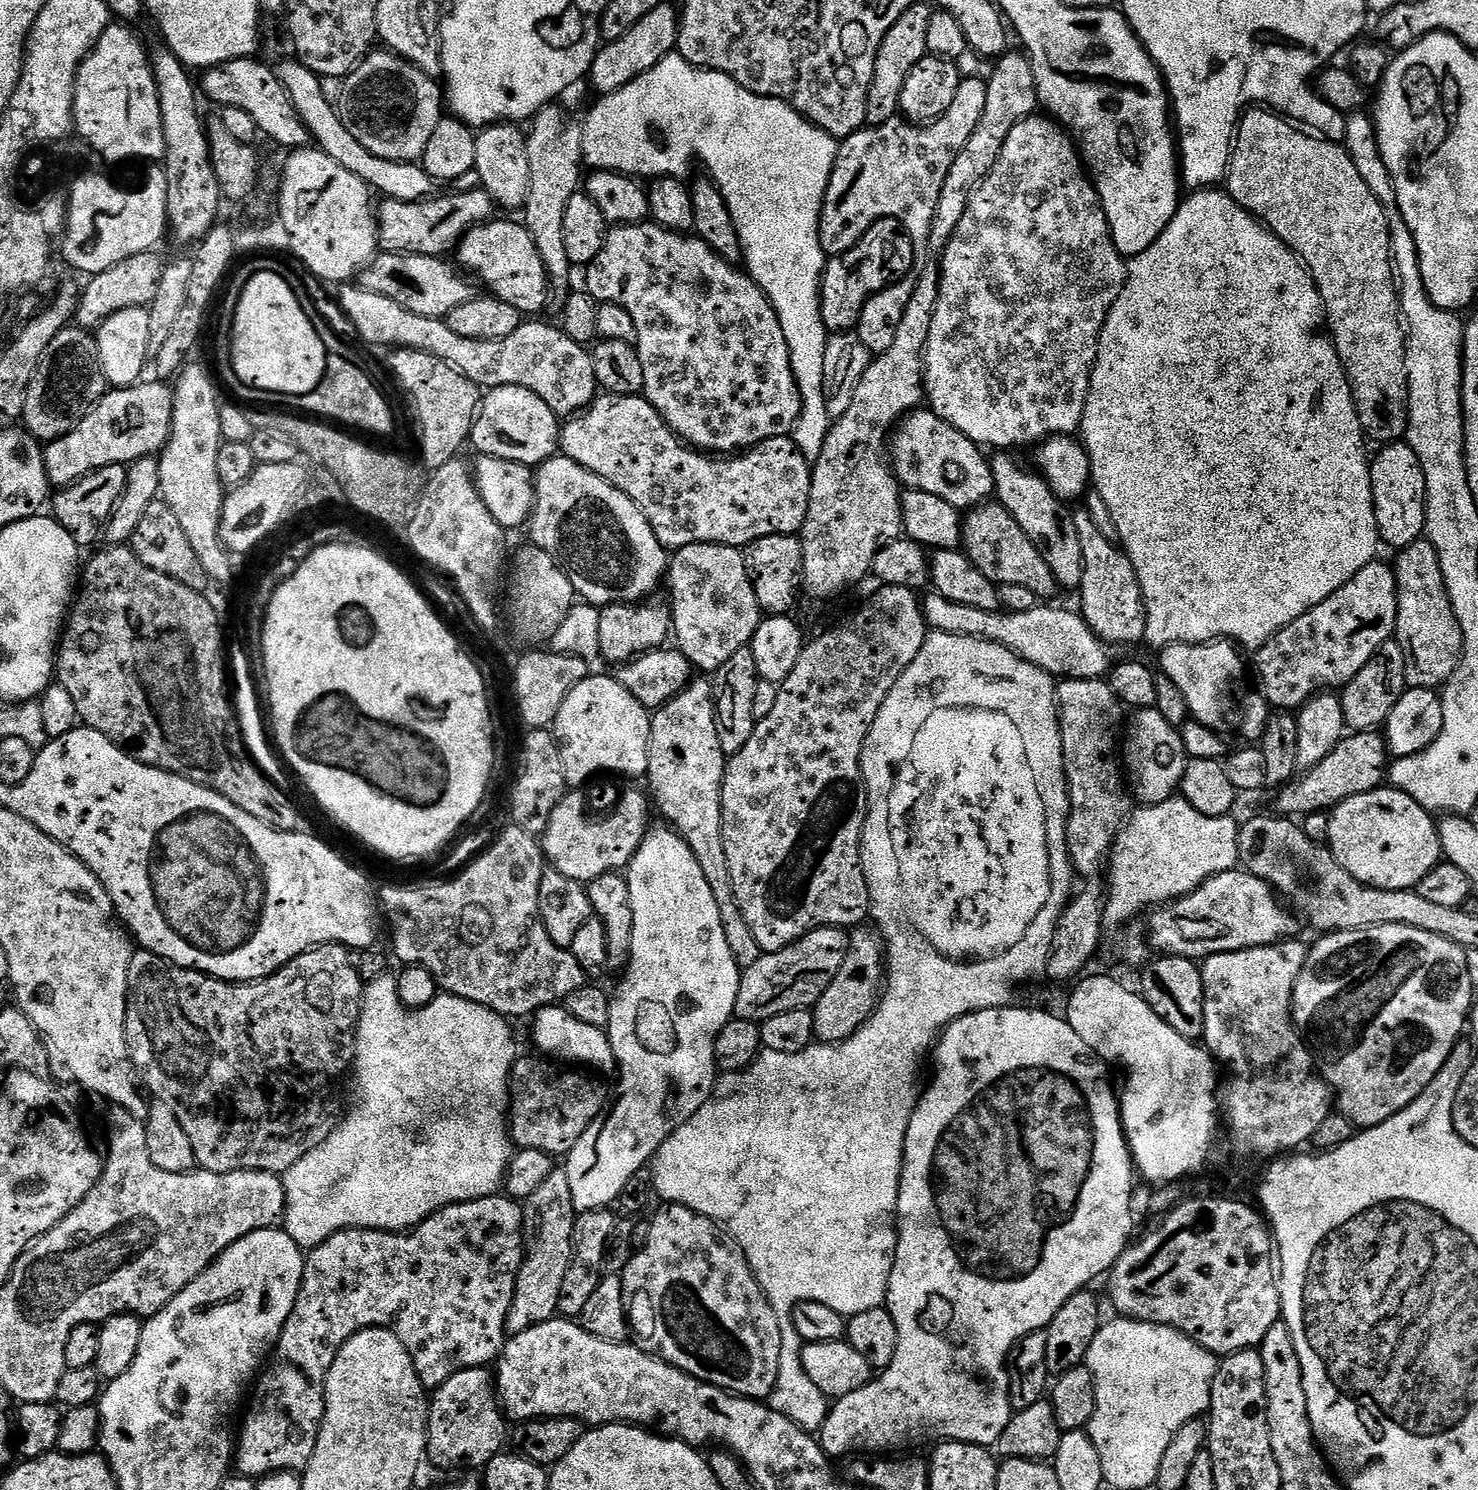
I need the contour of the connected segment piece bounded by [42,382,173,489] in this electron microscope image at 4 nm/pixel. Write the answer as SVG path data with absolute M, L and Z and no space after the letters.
M137 382L131 388L112 388L105 392L74 430L51 441L43 449L49 485L57 489L67 488L86 474L102 470L102 466L129 466L144 457L155 457L163 449L172 433L173 389L164 382L144 383Z

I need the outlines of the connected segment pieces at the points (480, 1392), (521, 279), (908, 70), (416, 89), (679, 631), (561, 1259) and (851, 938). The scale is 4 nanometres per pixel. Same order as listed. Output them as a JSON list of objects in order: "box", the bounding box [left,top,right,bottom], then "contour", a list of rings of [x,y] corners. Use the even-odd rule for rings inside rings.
[{"box":[428,1367,510,1469],"contour":[[[487,1367],[458,1370],[430,1396],[428,1405],[428,1455],[440,1468],[483,1469],[505,1451],[510,1428],[496,1391],[493,1373]]]},{"box":[454,218,550,318],"contour":[[[493,218],[487,224],[479,224],[467,232],[455,249],[454,256],[460,259],[459,267],[465,273],[471,274],[477,281],[484,280],[484,284],[489,293],[495,296],[497,300],[506,302],[514,306],[525,317],[536,318],[541,315],[540,311],[550,304],[550,281],[546,274],[546,268],[542,266],[542,254],[538,254],[538,246],[534,246],[534,238],[524,229],[523,223],[516,222],[511,224],[508,220],[499,220]]]},{"box":[866,2,932,126],"contour":[[[917,2],[910,6],[910,10],[906,10],[902,18],[898,18],[898,22],[894,22],[894,26],[890,26],[887,34],[881,38],[874,62],[874,78],[870,82],[870,94],[866,98],[866,118],[869,125],[879,126],[897,119],[906,78],[910,78],[914,66],[918,66],[918,62],[922,62],[922,58],[929,55],[926,33],[932,13],[931,7],[927,8],[924,2]]]},{"box":[338,50,446,163],"contour":[[[373,50],[349,76],[343,77],[343,82],[342,96],[338,105],[341,122],[370,154],[396,163],[423,161],[426,145],[430,143],[434,129],[446,116],[445,89],[433,77],[426,75],[423,70],[408,60],[403,60],[395,52]]]},{"box":[666,544,762,674],"contour":[[[691,544],[685,548],[675,549],[674,555],[671,557],[668,571],[666,573],[666,584],[672,587],[672,600],[670,599],[670,607],[672,610],[672,632],[674,633],[675,647],[683,656],[689,660],[693,669],[702,671],[704,674],[714,674],[722,666],[722,662],[726,662],[734,654],[738,654],[738,650],[749,647],[754,638],[754,630],[758,630],[762,613],[758,606],[758,598],[754,598],[754,586],[750,586],[750,578],[746,574],[746,562],[741,549],[731,548],[725,544]]]},{"box":[508,1170,577,1332],"contour":[[[554,1170],[530,1198],[523,1201],[524,1260],[516,1275],[514,1302],[508,1315],[508,1332],[525,1332],[553,1319],[560,1307],[562,1282],[572,1261],[572,1235],[577,1211],[570,1198],[570,1178],[567,1171]]]},{"box":[811,923,886,1044],"contour":[[[871,923],[856,925],[848,932],[846,962],[838,969],[834,982],[826,986],[826,994],[818,998],[811,1009],[814,1018],[814,1037],[821,1044],[840,1044],[848,1040],[872,1016],[880,1002],[886,983],[886,957],[884,939]]]}]

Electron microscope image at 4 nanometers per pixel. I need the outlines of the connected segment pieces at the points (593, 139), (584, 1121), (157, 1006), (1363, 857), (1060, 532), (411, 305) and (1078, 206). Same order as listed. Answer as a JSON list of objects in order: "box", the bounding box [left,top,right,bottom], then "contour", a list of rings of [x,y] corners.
[{"box":[582,54,837,462],"contour":[[[678,54],[662,58],[658,66],[654,66],[649,72],[644,72],[634,82],[622,86],[622,90],[599,97],[600,101],[588,112],[588,117],[582,120],[582,150],[584,162],[589,169],[598,172],[623,172],[633,178],[684,178],[691,170],[692,163],[699,158],[705,164],[707,175],[722,190],[722,198],[726,198],[726,206],[730,206],[730,214],[734,218],[734,226],[738,226],[738,238],[742,242],[744,251],[743,263],[746,271],[752,277],[752,281],[760,287],[768,296],[768,301],[774,306],[778,314],[778,322],[782,322],[782,334],[786,334],[786,346],[790,346],[790,366],[794,370],[794,378],[798,382],[798,390],[802,398],[802,410],[798,422],[792,427],[792,441],[798,446],[798,450],[811,462],[818,458],[822,452],[822,445],[826,442],[826,434],[832,428],[832,420],[826,410],[826,394],[824,393],[824,371],[826,370],[826,346],[830,339],[830,333],[822,322],[822,310],[820,309],[820,275],[824,273],[826,257],[820,245],[820,211],[824,205],[824,195],[830,182],[830,174],[834,170],[836,161],[837,137],[830,135],[826,130],[816,128],[802,114],[798,114],[785,100],[776,100],[773,96],[759,96],[750,90],[746,90],[734,78],[730,78],[725,72],[709,72],[707,68],[696,68],[690,62],[686,62]]]},{"box":[510,1058,605,1158],"contour":[[[520,1058],[512,1068],[510,1139],[517,1149],[542,1150],[554,1158],[564,1158],[578,1138],[586,1134],[590,1122],[605,1111],[604,1088],[595,1080],[597,1077],[587,1071],[572,1066],[557,1066],[552,1062],[544,1063],[548,1064],[528,1068],[524,1058]]]},{"box":[125,944,365,1174],"contour":[[[322,944],[318,948],[311,948],[308,952],[303,952],[298,958],[294,958],[286,966],[282,966],[274,974],[270,974],[264,980],[250,980],[247,982],[229,982],[219,980],[216,976],[207,976],[205,972],[195,972],[193,968],[183,968],[177,964],[172,964],[169,960],[164,960],[161,956],[156,956],[152,952],[143,950],[133,951],[132,961],[130,962],[130,970],[128,974],[128,1009],[126,1010],[125,1022],[125,1040],[128,1043],[129,1057],[133,1062],[133,1066],[142,1077],[142,1084],[149,1093],[150,1091],[156,1095],[155,1099],[161,1104],[170,1106],[170,1110],[174,1112],[174,1118],[178,1118],[178,1122],[182,1126],[182,1130],[186,1130],[186,1138],[190,1138],[190,1146],[194,1146],[194,1158],[197,1165],[203,1171],[213,1172],[214,1174],[230,1174],[231,1172],[275,1172],[283,1174],[288,1171],[290,1166],[294,1166],[294,1162],[298,1162],[306,1154],[310,1154],[310,1150],[314,1150],[332,1132],[338,1123],[338,1117],[345,1111],[346,1101],[339,1096],[336,1091],[344,1084],[344,1075],[354,1068],[356,1059],[356,1030],[359,1026],[360,1009],[364,1000],[365,981],[361,980],[360,973],[356,971],[354,966],[350,966],[347,957],[349,949],[343,944]]]},{"box":[1326,786,1442,890],"contour":[[[1381,786],[1366,794],[1354,794],[1354,798],[1346,798],[1346,802],[1331,809],[1326,843],[1342,870],[1354,874],[1358,882],[1382,890],[1415,889],[1416,884],[1426,878],[1426,874],[1430,874],[1430,870],[1434,870],[1442,860],[1440,829],[1433,813],[1410,798],[1410,794],[1399,792],[1391,786]]]},{"box":[991,454,1082,589],"contour":[[[996,454],[991,457],[992,473],[996,479],[995,499],[1003,508],[1010,510],[1014,522],[1022,526],[1026,538],[1030,538],[1038,554],[1046,558],[1046,566],[1054,570],[1057,585],[1061,589],[1079,589],[1082,582],[1082,538],[1078,538],[1074,516],[1068,513],[1069,505],[1059,500],[1039,471],[1031,467],[1028,469],[1012,456],[1015,455]]]},{"box":[358,252,474,320],"contour":[[[380,252],[359,273],[358,283],[360,287],[374,294],[382,294],[385,298],[398,302],[398,306],[406,306],[406,310],[414,310],[414,314],[422,314],[435,320],[447,318],[458,306],[474,299],[473,281],[463,271],[455,267],[452,269],[448,262],[439,256]]]},{"box":[924,114,1126,450],"contour":[[[1033,114],[1018,122],[1014,130],[1010,130],[1010,138],[1006,138],[1006,146],[1002,146],[1002,154],[998,154],[998,162],[994,162],[994,170],[990,170],[988,177],[980,183],[980,189],[972,195],[970,206],[966,206],[966,214],[962,214],[962,222],[958,222],[958,230],[954,230],[938,263],[940,293],[934,310],[934,322],[930,322],[930,338],[924,351],[924,390],[927,407],[946,422],[950,422],[950,426],[966,434],[966,438],[985,449],[1016,450],[1012,448],[1018,447],[1019,444],[1036,446],[1049,436],[1067,436],[1075,433],[1084,417],[1100,331],[1118,294],[1124,288],[1126,260],[1114,246],[1114,238],[1100,195],[1086,171],[1077,145],[1055,119],[1044,114]]]}]

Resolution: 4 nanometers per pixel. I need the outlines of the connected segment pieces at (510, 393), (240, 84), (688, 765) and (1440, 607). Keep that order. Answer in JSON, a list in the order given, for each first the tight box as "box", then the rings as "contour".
[{"box":[470,386,561,466],"contour":[[[502,386],[501,388],[491,389],[481,399],[480,410],[472,424],[470,444],[471,447],[477,448],[475,451],[481,456],[506,458],[510,462],[539,466],[550,459],[551,456],[557,455],[560,446],[561,427],[561,421],[554,414],[554,410],[550,410],[550,406],[546,406],[546,402],[542,402],[542,398],[538,398],[538,394],[534,394],[522,386]]]},{"box":[198,57,311,150],"contour":[[[255,57],[232,59],[203,73],[199,77],[198,88],[205,97],[209,96],[220,108],[238,106],[250,114],[259,126],[261,135],[268,136],[284,150],[307,147],[311,143],[310,132],[303,124],[277,71]]]},{"box":[646,679,762,970],"contour":[[[693,679],[670,703],[655,709],[648,743],[646,781],[652,787],[650,796],[655,807],[656,804],[660,807],[661,814],[669,820],[665,821],[679,832],[690,850],[694,850],[694,858],[698,858],[698,866],[702,866],[702,874],[706,874],[706,882],[710,882],[710,890],[718,902],[730,954],[734,954],[736,965],[743,970],[754,966],[762,953],[758,938],[750,934],[750,926],[746,926],[746,918],[742,918],[742,910],[734,898],[730,866],[726,866],[720,805],[725,763],[722,746],[718,746],[713,681]]]},{"box":[1395,538,1462,689],"contour":[[[1421,538],[1395,553],[1396,593],[1398,594],[1398,618],[1395,639],[1402,646],[1406,658],[1406,682],[1408,688],[1443,689],[1454,674],[1462,654],[1462,626],[1454,618],[1450,598],[1446,594],[1446,582],[1442,578],[1442,566],[1438,566],[1438,554],[1431,539]]]}]

